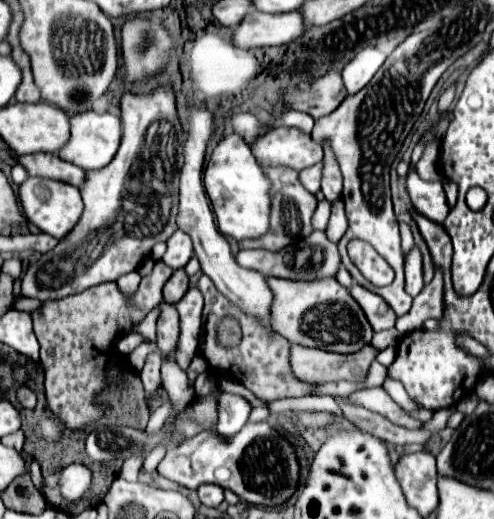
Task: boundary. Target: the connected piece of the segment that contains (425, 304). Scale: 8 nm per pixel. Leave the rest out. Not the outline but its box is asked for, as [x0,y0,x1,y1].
[396,266,444,334]

